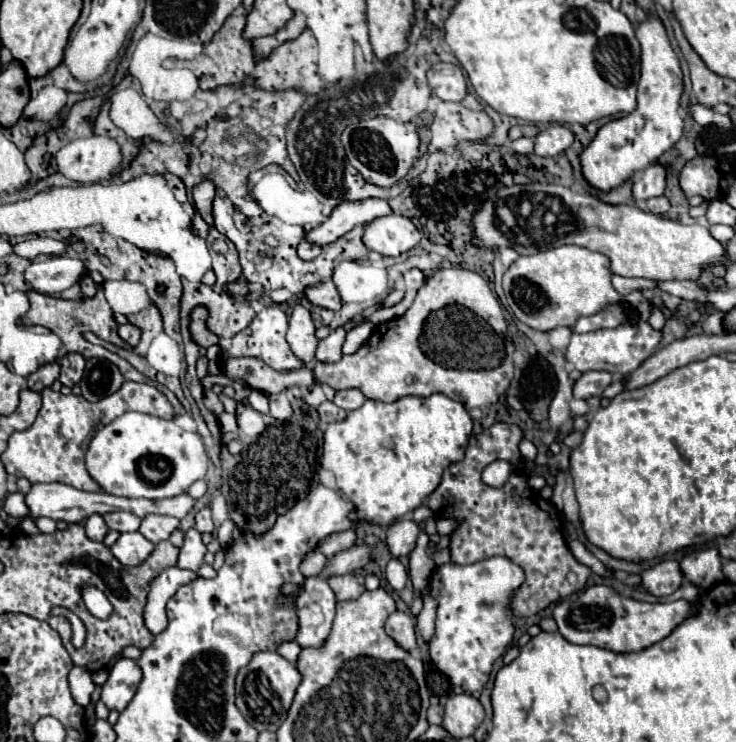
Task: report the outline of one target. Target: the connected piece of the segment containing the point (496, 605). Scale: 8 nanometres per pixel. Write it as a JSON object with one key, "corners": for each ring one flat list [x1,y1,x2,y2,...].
{"corners":[[486,559,482,563,472,563,472,565,444,563,436,567,430,581,430,593,438,603,436,633,428,645,434,665,446,677,450,677,452,685,460,685,462,689,468,691,484,689,484,685,490,679,494,661,502,657,514,641,514,611,510,611,510,603,522,583,524,583,524,571,510,559]]}

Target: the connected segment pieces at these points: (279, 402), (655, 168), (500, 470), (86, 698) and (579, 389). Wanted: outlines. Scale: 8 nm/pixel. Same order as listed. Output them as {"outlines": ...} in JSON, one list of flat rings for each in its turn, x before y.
{"outlines":[[[286,393,270,395,270,415,274,419,280,419,280,421,286,421,286,419,292,417,292,407,290,407]],[[656,163,656,165,650,165,644,175,634,183,634,199,636,201,646,201,650,197,656,197,656,195,662,195,664,189,666,189,666,167]],[[496,461,496,463,490,463,484,471,482,471,482,479,486,485,494,485,494,487,502,487,508,477,512,475,514,471,514,465,508,463,508,461]],[[72,667,70,675,68,675,68,683,70,683,70,691,72,697,78,705,86,707,90,703,90,695,94,691,94,683,90,679,90,671,84,667]],[[586,371,574,383,574,397,576,399,590,399,602,395,602,391,612,383,612,373,608,371]]]}

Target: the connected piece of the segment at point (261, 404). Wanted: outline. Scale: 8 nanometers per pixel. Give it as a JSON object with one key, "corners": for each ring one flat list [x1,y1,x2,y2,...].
{"corners":[[252,391,250,395,248,395,248,403,256,409,256,411,260,411,260,413,268,413,268,395,266,393,262,393,262,391]]}

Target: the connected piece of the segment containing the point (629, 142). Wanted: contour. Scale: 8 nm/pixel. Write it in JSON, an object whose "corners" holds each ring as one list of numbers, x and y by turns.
{"corners":[[650,15,638,29,638,41,642,45,642,75,638,83,638,107,636,111,602,125,596,137,582,149,580,165,584,179,598,191,612,191,624,185,636,171,646,169,662,153,666,153,682,137,684,121,678,113,682,95,682,71,676,53,670,47,664,25,656,15]]}

